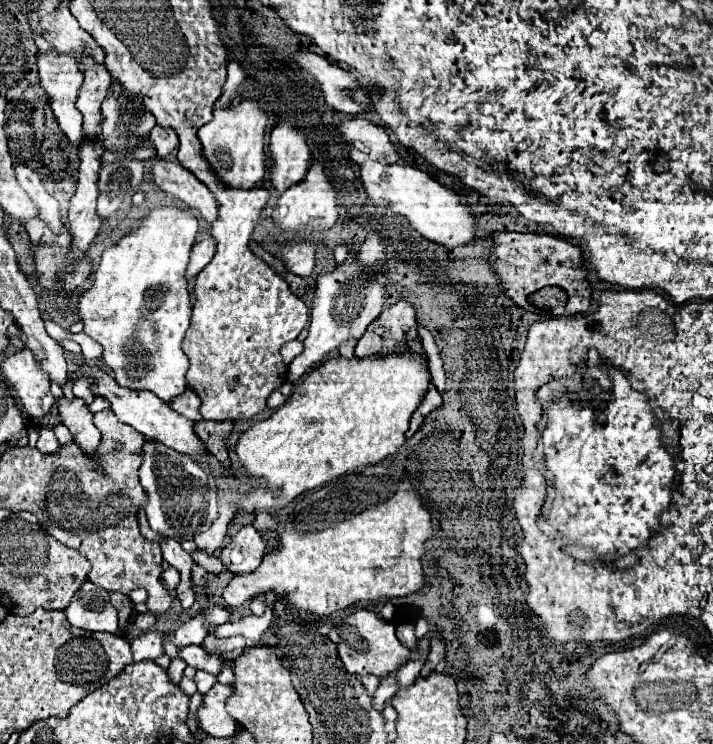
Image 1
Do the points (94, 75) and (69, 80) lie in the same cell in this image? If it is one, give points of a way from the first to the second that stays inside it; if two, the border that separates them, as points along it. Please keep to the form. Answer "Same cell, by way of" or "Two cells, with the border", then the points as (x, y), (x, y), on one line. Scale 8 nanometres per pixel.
Two cells, with the border (81, 63), (82, 68), (84, 69), (84, 81), (79, 89), (76, 106), (77, 109), (81, 112), (82, 128), (87, 139)

